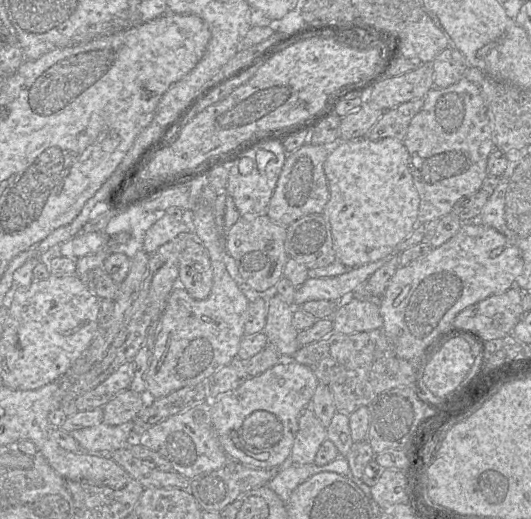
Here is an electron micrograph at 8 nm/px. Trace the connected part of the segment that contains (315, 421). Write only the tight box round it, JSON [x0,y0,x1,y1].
[289,406,327,465]

